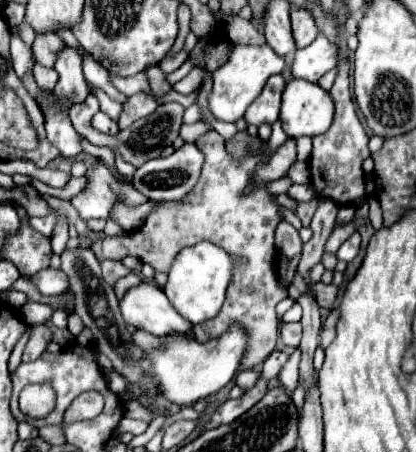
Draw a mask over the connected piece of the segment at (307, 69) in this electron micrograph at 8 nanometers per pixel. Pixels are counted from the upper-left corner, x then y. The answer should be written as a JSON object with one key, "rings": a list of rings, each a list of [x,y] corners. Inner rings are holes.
{"rings":[[[319,34],[307,48],[297,50],[295,62],[291,68],[293,76],[309,82],[317,82],[325,72],[337,66],[337,56],[339,56],[337,46],[333,46],[329,38]]]}

